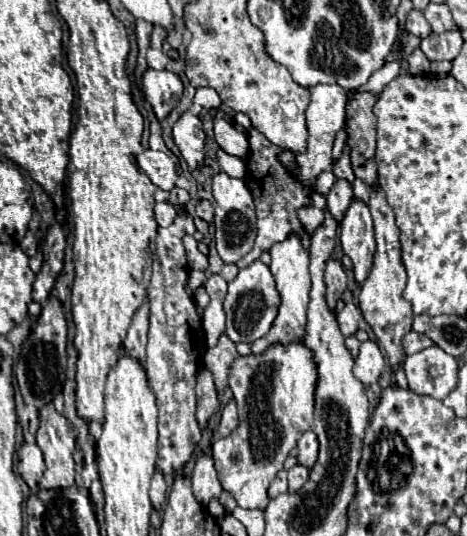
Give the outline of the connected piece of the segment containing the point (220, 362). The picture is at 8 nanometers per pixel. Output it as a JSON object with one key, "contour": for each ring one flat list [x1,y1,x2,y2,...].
{"contour":[[223,333,223,337,219,337,217,345,211,347,207,353,205,353,205,365,207,369,213,373,215,377,215,385,219,391,225,389,227,385,227,375,229,375,229,367,231,363,235,361,235,357,239,357,237,349,235,349,235,343]]}

